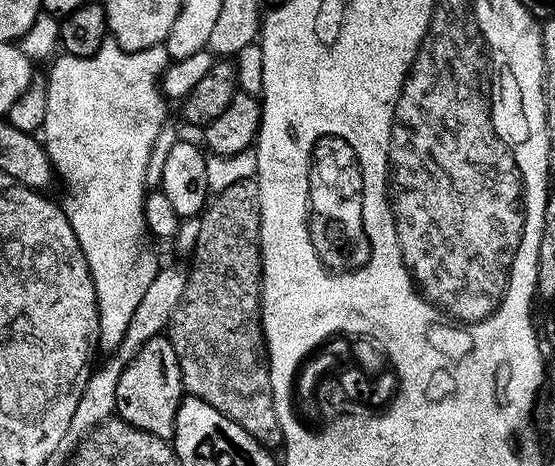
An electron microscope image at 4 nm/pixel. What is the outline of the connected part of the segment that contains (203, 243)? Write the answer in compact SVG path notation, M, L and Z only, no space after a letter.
M253 177L238 181L232 186L224 189L219 194L211 197L210 203L205 207L202 215L199 217L199 225L201 232L198 234L198 242L195 244L190 259L192 266L188 268L187 284L184 287L182 298L178 302L178 306L174 310L171 320L168 322L166 335L174 346L174 354L178 354L178 366L182 374L182 382L184 383L184 391L189 396L197 396L202 398L202 402L206 402L210 406L214 406L214 410L218 410L222 414L226 414L226 418L230 418L234 422L238 422L238 426L242 426L242 430L246 430L246 434L250 434L259 444L264 445L269 450L276 450L284 443L284 435L280 429L281 413L278 411L278 400L274 397L274 390L270 386L270 370L268 369L268 349L264 343L264 328L260 325L260 278L261 278L261 252L260 252L260 230L261 230L261 196L260 188L257 186Z

